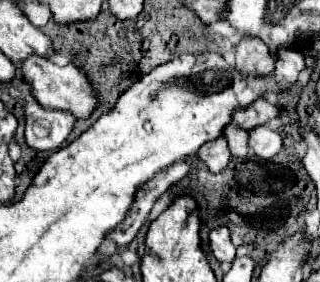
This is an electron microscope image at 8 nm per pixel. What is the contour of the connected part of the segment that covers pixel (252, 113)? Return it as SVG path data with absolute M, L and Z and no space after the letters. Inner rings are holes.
M259 99L255 103L251 103L247 109L241 109L233 115L233 123L251 131L259 125L265 125L269 119L273 117L279 117L281 115L281 109L275 105L275 103L269 103L265 99Z

